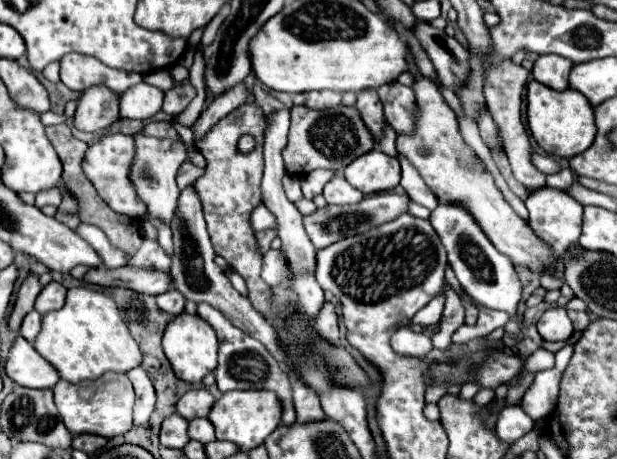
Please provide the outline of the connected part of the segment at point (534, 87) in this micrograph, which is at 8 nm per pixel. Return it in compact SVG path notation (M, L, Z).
M536 80L528 84L528 126L536 142L552 156L570 159L588 150L596 138L594 124L594 106L580 96L580 92L568 90L552 90Z

